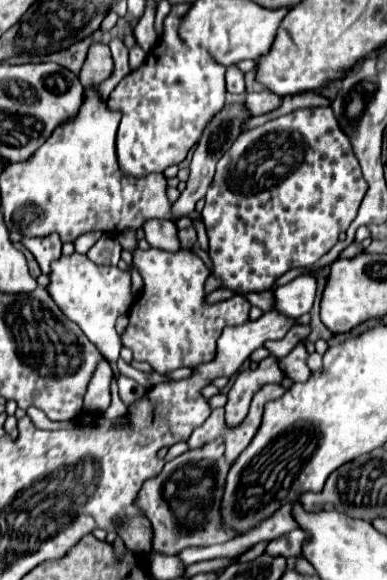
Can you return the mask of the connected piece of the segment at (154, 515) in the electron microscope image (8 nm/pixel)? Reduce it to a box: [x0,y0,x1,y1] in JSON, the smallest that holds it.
[136,438,236,556]

